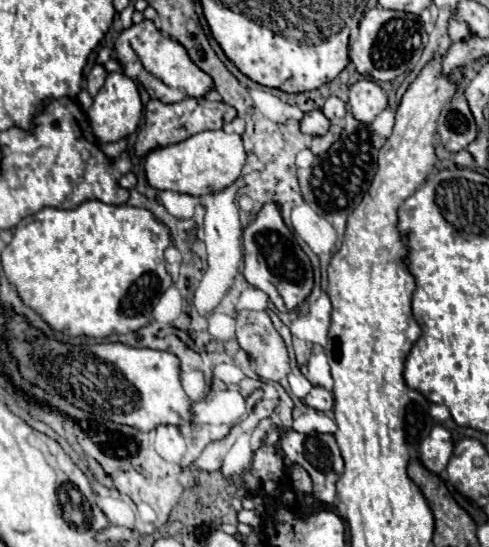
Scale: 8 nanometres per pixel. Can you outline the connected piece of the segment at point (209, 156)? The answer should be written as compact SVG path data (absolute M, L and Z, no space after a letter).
M206 130L186 138L184 142L156 148L146 156L146 178L156 190L174 190L190 196L206 196L228 188L240 178L246 166L248 152L240 134L226 134L224 130Z

